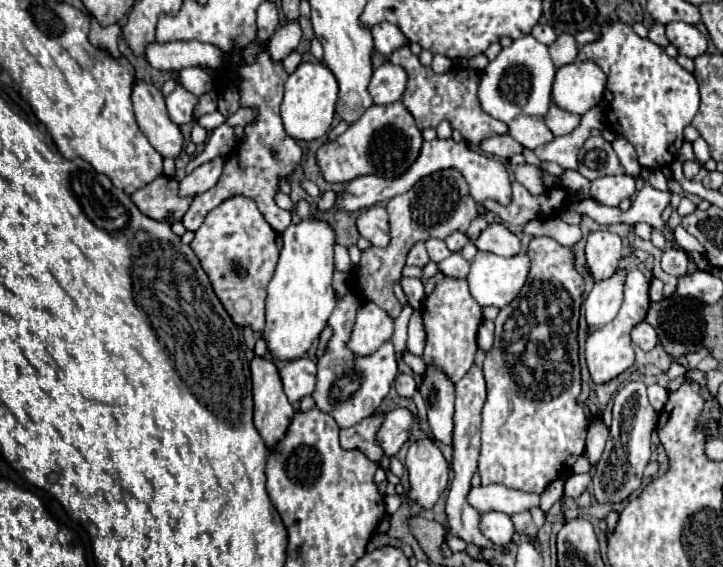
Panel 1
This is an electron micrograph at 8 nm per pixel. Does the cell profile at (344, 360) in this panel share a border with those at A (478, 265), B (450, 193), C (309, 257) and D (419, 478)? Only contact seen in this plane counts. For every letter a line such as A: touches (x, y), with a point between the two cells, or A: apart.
A: apart
B: touches (357, 294)
C: touches (332, 311)
D: apart

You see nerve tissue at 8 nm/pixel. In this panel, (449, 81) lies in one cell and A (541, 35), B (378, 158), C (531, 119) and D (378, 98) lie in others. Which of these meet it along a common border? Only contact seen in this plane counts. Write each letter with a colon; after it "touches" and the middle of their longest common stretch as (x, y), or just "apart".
A: apart
B: touches (411, 114)
C: touches (486, 112)
D: touches (406, 75)

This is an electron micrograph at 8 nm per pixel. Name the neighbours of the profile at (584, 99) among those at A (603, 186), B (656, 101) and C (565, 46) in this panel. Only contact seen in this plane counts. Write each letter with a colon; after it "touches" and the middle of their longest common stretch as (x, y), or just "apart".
A: apart
B: touches (597, 67)
C: touches (566, 64)

